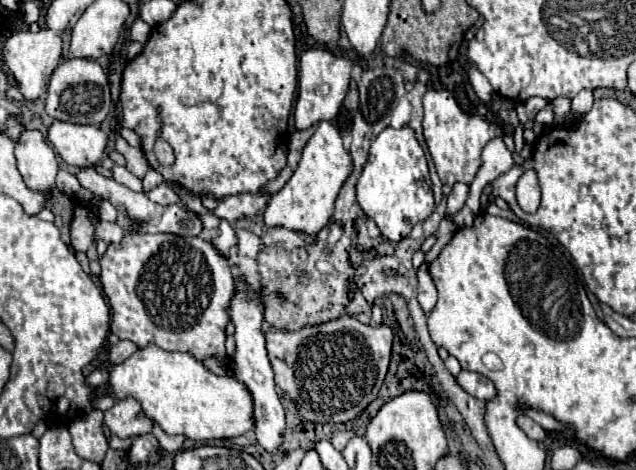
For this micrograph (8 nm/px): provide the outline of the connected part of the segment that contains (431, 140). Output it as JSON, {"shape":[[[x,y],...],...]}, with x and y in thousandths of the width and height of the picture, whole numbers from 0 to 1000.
{"shape":[[[700,187],[675,189],[665,204],[665,230],[668,230],[665,285],[693,387],[706,396],[712,396],[715,387],[741,391],[744,379],[750,374],[750,357],[756,353],[759,315],[772,294],[781,289],[781,268],[769,264],[756,243],[734,247],[734,240],[722,230],[715,204]]]}

